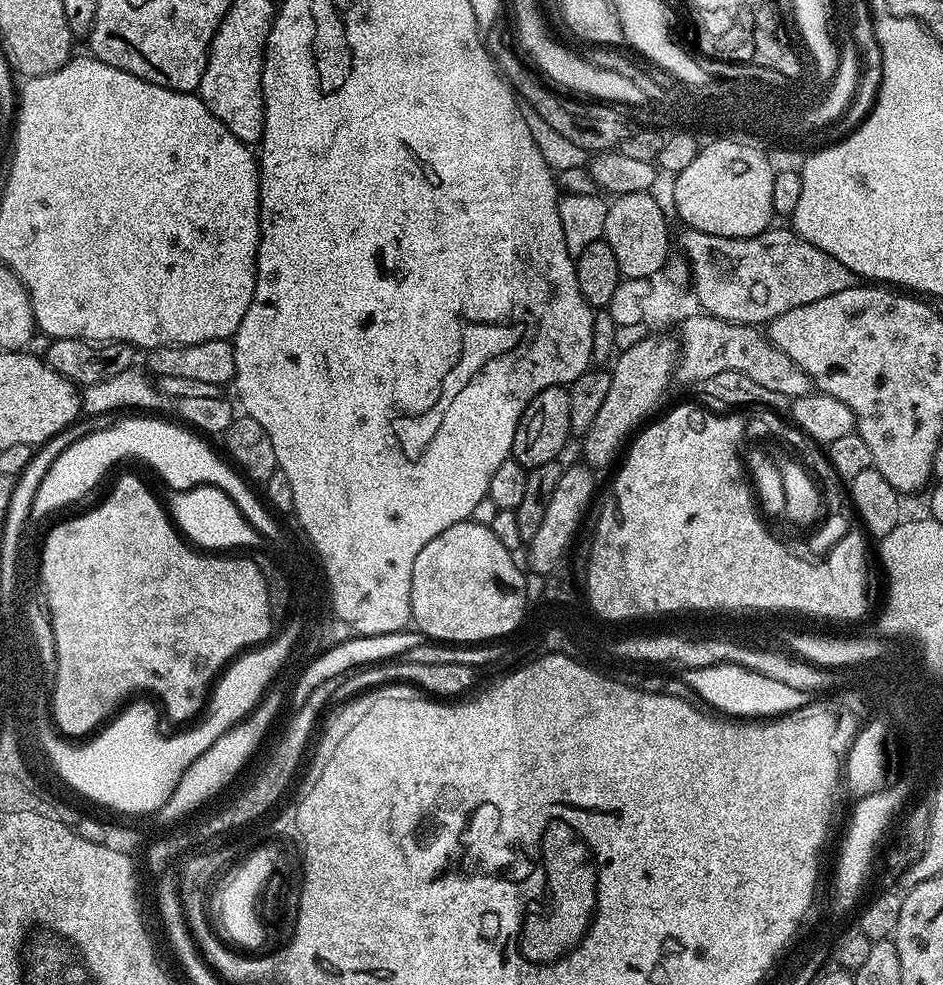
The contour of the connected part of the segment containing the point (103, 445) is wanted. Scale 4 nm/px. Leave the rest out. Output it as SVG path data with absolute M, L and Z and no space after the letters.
M109 414L107 423L89 428L83 435L66 444L56 455L52 455L52 460L45 465L44 471L40 474L40 480L32 492L22 524L28 524L32 532L56 534L66 528L78 514L98 512L88 488L92 486L92 482L102 478L102 474L110 468L112 462L124 456L126 458L130 456L130 458L146 460L148 470L156 472L158 476L162 476L162 480L168 480L180 490L184 490L186 486L196 488L200 484L228 490L228 496L232 496L234 502L240 504L240 508L260 530L264 530L266 534L276 534L281 525L277 521L272 521L273 513L263 503L260 505L256 501L255 494L247 488L249 485L245 477L234 470L233 465L223 455L220 457L207 444L209 443L207 439L201 438L195 431L179 423L167 424L164 420L151 420L148 416L151 415Z

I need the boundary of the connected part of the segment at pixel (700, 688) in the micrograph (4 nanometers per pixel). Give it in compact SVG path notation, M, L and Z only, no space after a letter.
M720 663L708 668L689 668L682 677L698 693L701 701L709 704L709 709L717 708L712 710L728 718L775 718L810 703L805 689L761 679L757 674L742 670L739 664Z

